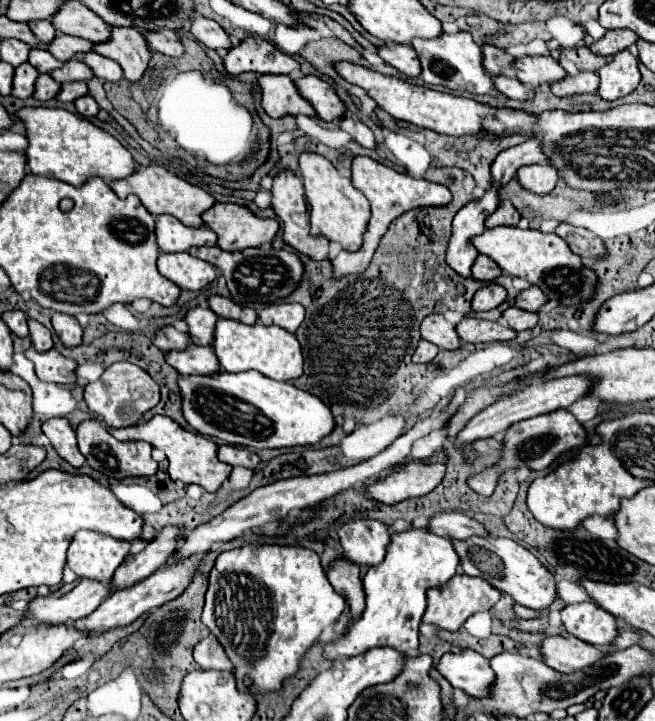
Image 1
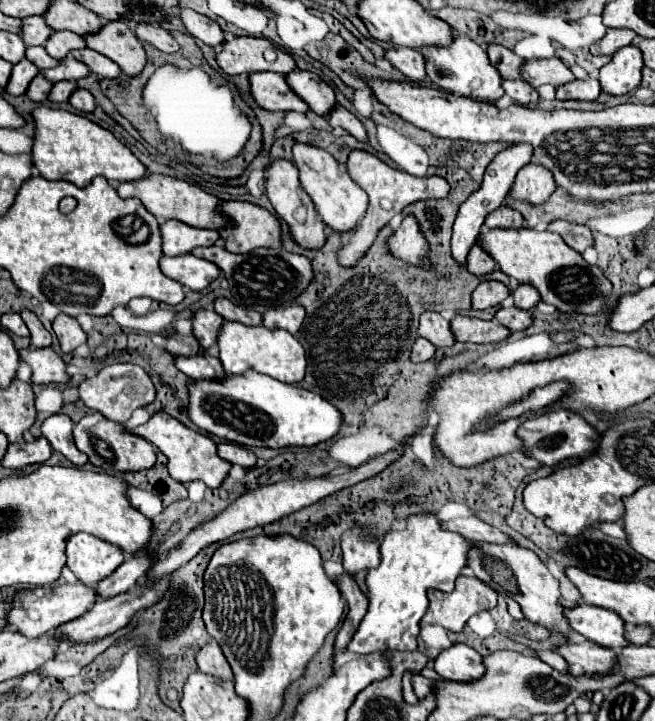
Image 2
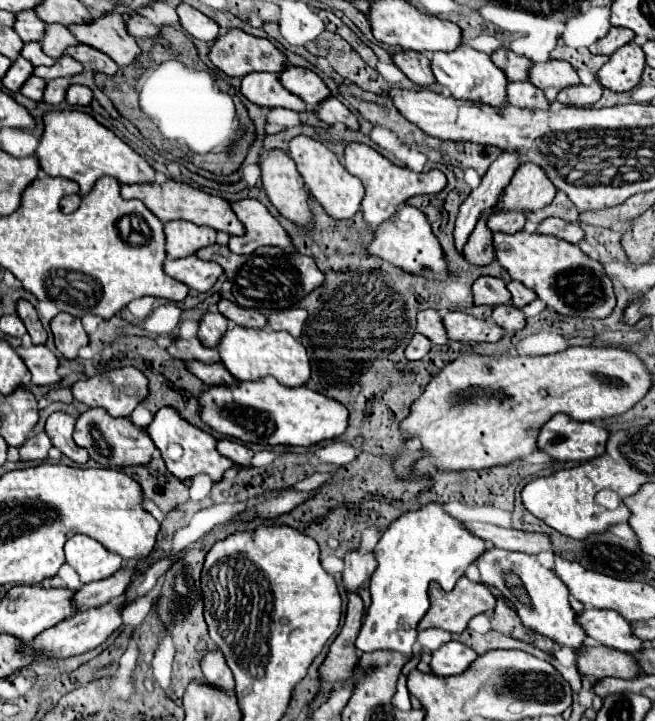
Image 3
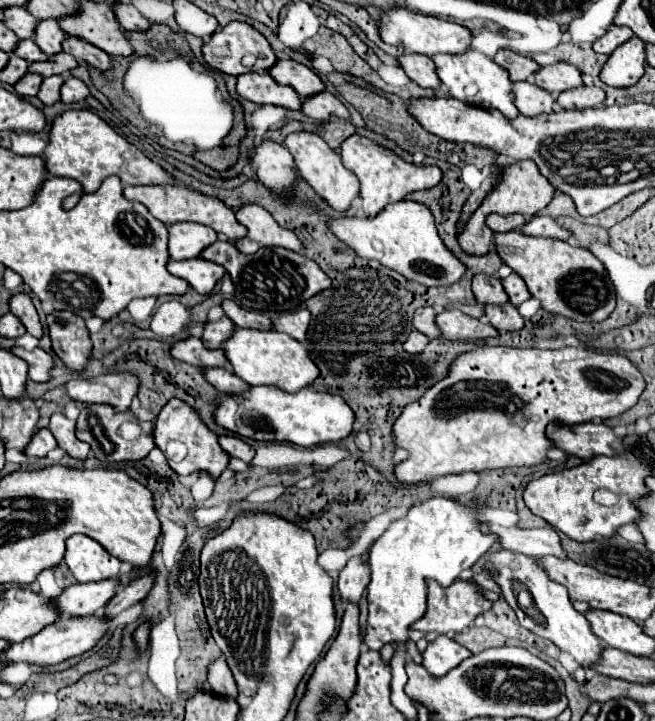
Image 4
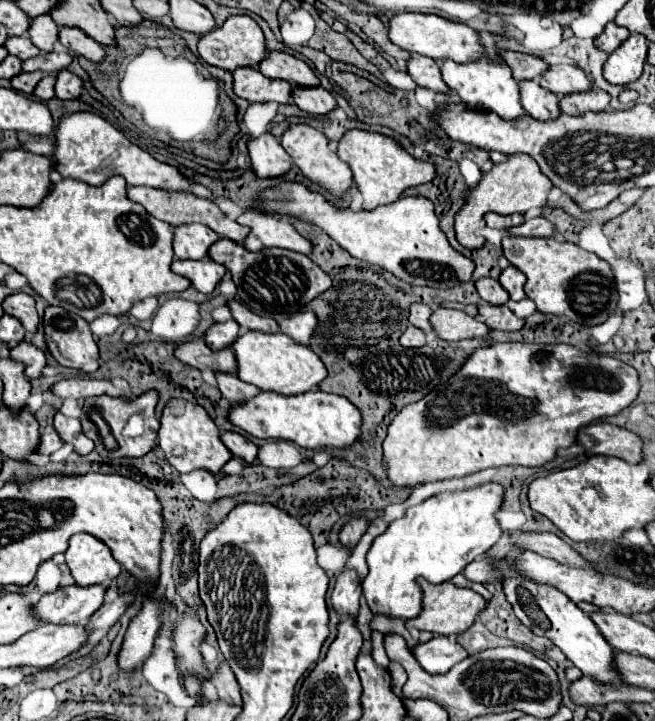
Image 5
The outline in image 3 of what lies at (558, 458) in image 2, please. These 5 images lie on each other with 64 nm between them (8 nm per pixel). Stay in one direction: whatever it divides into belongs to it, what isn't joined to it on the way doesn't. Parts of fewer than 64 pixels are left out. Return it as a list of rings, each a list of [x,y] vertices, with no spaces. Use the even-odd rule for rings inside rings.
[[[552,416],[538,432],[538,450],[556,462],[592,460],[606,450],[608,432],[592,422],[576,422],[570,416]]]

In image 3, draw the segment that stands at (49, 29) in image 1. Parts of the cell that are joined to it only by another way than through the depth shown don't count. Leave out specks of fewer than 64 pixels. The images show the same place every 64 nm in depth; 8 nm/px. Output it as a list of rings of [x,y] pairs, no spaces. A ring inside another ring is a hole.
[[[34,12],[16,14],[14,30],[22,38],[22,42],[40,42],[46,32],[46,24]]]

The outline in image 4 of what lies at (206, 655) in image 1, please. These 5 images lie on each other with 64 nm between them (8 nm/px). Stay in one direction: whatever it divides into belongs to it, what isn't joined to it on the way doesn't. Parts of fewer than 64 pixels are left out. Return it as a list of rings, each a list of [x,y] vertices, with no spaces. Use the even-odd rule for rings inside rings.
[[[224,656],[216,658],[210,662],[208,666],[208,682],[212,686],[212,690],[220,696],[226,696],[226,698],[236,698],[236,682],[232,678],[232,672],[224,660]]]

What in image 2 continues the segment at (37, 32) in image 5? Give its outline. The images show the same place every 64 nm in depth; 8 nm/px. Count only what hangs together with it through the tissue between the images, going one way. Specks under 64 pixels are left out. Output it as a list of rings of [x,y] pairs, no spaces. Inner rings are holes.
[[[54,32],[52,34],[52,40],[48,40],[48,44],[44,46],[46,52],[56,58],[56,60],[62,60],[66,58],[72,50],[80,50],[80,48],[86,48],[86,40],[76,36],[74,32]]]

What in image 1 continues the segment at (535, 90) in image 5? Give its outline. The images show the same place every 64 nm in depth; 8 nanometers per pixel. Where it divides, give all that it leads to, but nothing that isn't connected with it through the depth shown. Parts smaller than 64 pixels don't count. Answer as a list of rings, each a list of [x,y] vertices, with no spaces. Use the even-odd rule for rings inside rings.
[[[494,76],[492,82],[494,82],[494,88],[500,94],[504,94],[506,98],[516,98],[516,100],[530,100],[530,98],[534,98],[534,90],[530,86],[520,84],[520,80],[516,80],[516,78]]]

